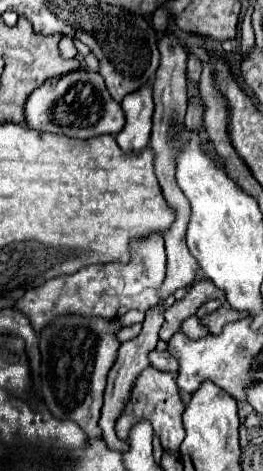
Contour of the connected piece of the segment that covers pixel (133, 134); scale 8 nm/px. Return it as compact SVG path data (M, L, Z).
M152 84L144 86L136 94L128 94L122 102L122 110L126 114L126 126L116 136L118 146L124 152L140 152L148 146L150 130L152 130L152 114L154 114L154 100L152 100Z

